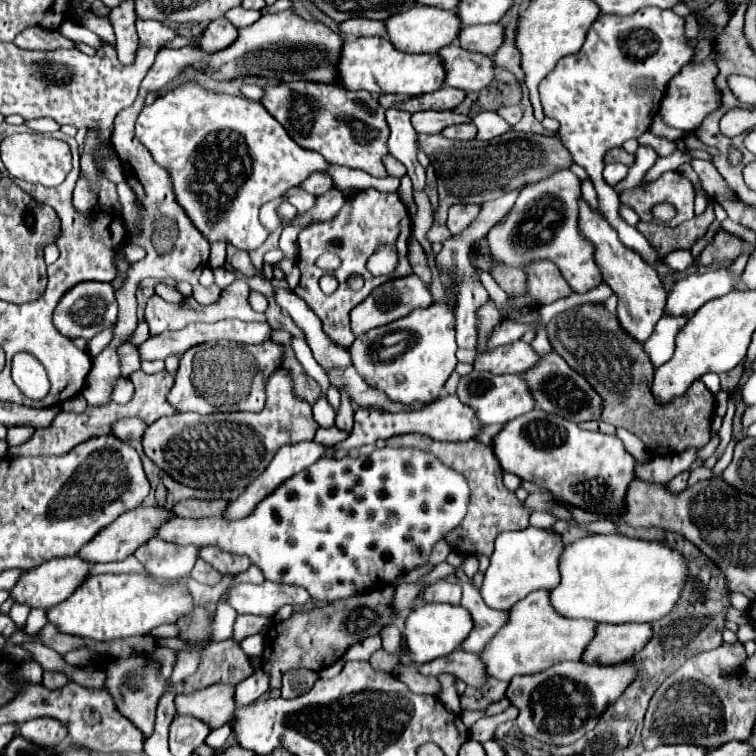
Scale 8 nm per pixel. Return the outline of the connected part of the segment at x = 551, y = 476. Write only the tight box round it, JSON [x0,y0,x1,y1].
[492,410,636,514]

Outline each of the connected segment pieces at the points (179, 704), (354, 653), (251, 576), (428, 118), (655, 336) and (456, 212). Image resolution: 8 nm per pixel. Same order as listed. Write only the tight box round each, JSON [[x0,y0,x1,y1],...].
[[174,684,234,728],[343,635,381,662],[232,565,265,586],[412,110,470,134],[642,316,686,366],[446,204,480,234]]

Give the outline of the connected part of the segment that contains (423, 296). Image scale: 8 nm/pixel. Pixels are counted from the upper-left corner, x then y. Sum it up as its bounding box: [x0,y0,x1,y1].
[350,274,434,334]

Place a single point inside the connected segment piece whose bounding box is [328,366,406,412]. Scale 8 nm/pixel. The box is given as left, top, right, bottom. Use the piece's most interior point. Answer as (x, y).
(347, 379)

